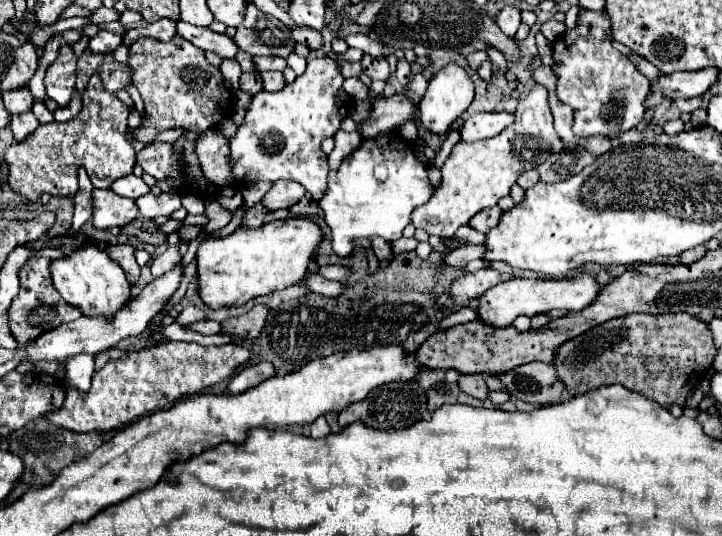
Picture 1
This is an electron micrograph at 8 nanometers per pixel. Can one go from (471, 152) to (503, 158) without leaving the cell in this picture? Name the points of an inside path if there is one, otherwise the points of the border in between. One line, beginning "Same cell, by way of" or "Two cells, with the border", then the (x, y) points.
Same cell, by way of (487, 153)

